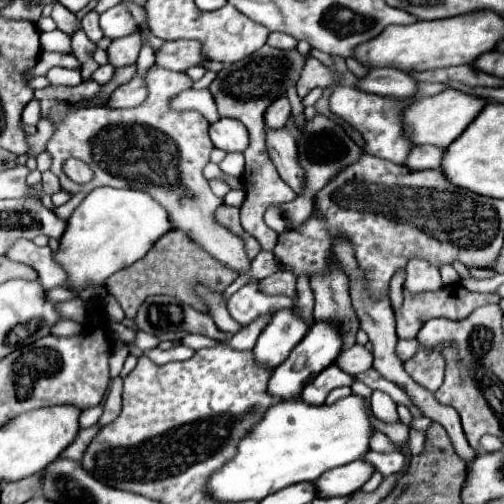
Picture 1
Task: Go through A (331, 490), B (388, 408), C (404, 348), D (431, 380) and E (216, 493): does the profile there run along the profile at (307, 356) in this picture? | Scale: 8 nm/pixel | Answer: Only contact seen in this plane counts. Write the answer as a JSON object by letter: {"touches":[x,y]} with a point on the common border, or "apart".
{"A":"apart","B":"apart","C":"apart","D":"apart","E":{"touches":[288,400]}}

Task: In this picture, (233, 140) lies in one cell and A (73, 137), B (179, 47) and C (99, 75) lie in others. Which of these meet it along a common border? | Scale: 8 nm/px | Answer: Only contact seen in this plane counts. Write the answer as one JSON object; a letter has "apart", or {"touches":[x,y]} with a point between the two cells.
{"A":{"touches":[209,137]},"B":"apart","C":"apart"}

